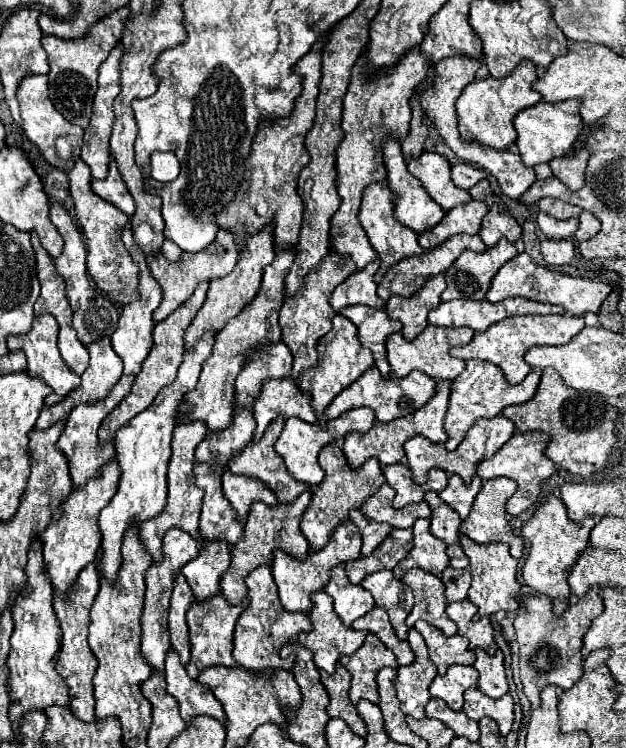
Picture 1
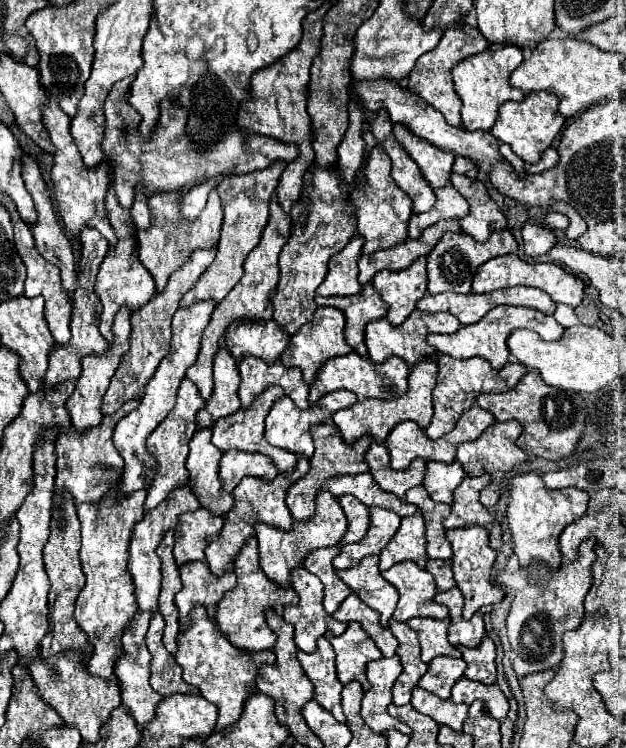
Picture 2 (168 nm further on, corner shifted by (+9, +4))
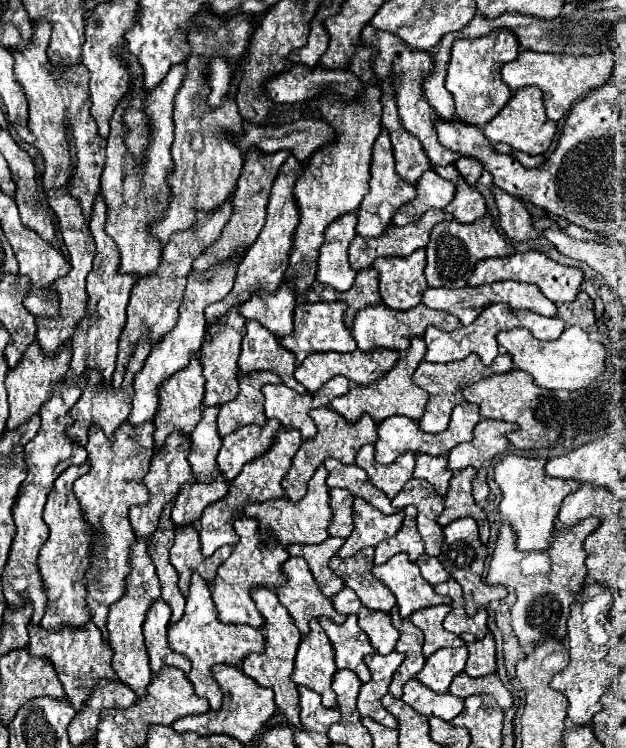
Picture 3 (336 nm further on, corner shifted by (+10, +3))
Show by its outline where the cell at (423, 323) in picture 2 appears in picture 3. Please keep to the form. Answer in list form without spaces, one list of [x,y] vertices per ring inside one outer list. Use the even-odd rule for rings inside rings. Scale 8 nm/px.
[[[379,304],[379,306],[369,306],[369,308],[363,308],[357,316],[355,316],[355,322],[353,322],[353,328],[351,328],[351,334],[359,346],[359,350],[363,352],[373,352],[377,348],[385,348],[385,350],[397,350],[397,352],[405,352],[411,344],[413,338],[421,338],[423,332],[429,328],[429,326],[435,326],[439,330],[445,330],[445,332],[453,332],[457,326],[459,326],[459,320],[447,312],[439,312],[439,310],[429,310],[425,308],[423,304],[411,308],[411,310],[405,310],[405,312],[393,312],[391,308],[385,308],[385,304]]]

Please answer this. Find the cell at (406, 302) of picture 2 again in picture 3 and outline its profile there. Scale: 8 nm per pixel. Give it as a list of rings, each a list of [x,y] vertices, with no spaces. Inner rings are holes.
[[[417,250],[407,258],[377,258],[373,268],[379,272],[379,294],[383,304],[391,310],[409,310],[421,302],[423,292],[427,290],[427,282],[423,276],[425,270],[425,252]]]

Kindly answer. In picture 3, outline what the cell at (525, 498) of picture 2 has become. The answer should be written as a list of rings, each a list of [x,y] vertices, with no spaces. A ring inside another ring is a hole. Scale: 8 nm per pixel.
[[[509,454],[495,466],[495,482],[503,494],[499,510],[505,522],[511,526],[517,538],[519,552],[547,550],[551,546],[551,536],[555,530],[555,520],[561,508],[561,502],[571,492],[579,490],[577,480],[557,480],[545,474],[545,458],[521,458]]]

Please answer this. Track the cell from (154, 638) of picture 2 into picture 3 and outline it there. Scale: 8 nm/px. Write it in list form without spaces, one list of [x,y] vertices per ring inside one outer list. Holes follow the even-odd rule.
[[[159,598],[149,608],[145,624],[143,624],[143,634],[145,634],[147,652],[149,652],[149,658],[151,658],[153,676],[157,676],[163,666],[181,668],[185,674],[189,674],[189,668],[191,668],[189,660],[185,660],[185,656],[181,656],[177,652],[171,652],[171,648],[167,644],[169,616],[171,616],[171,608]]]

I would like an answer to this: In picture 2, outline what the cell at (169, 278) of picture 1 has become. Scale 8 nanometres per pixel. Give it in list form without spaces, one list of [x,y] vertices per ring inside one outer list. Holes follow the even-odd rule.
[[[216,187],[208,195],[208,203],[206,203],[204,211],[194,221],[184,219],[184,215],[180,213],[180,203],[182,203],[182,195],[178,195],[178,191],[152,195],[148,199],[150,223],[152,225],[146,231],[138,231],[138,253],[140,253],[140,261],[152,273],[152,277],[156,281],[156,291],[162,291],[166,287],[170,273],[174,273],[190,257],[190,253],[194,249],[212,247],[220,239],[222,203],[220,203],[220,195],[218,195]]]

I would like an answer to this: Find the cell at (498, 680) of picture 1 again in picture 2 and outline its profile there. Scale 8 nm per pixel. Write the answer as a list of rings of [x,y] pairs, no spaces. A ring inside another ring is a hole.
[[[484,637],[482,643],[474,649],[470,647],[458,647],[462,651],[464,661],[468,663],[466,677],[472,681],[480,681],[484,685],[492,685],[496,681],[496,645],[490,637]]]

